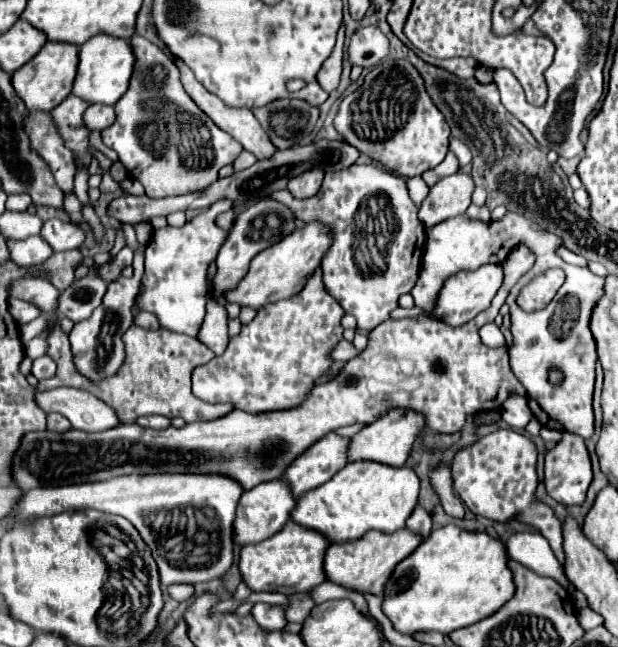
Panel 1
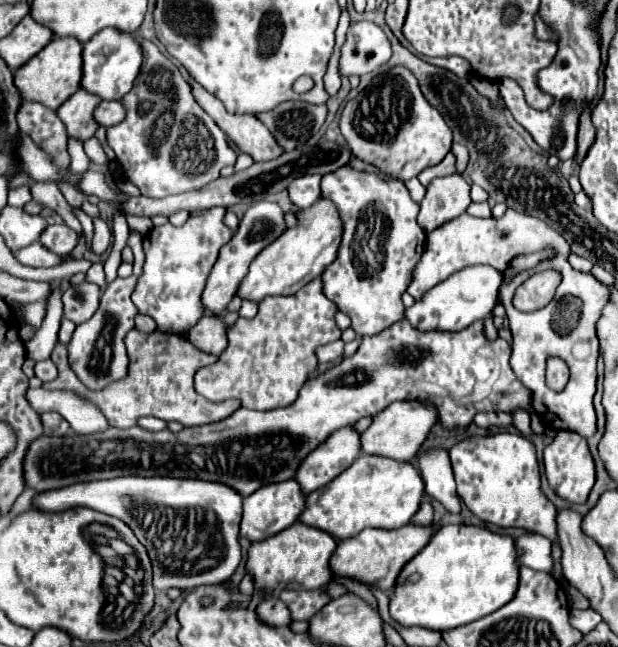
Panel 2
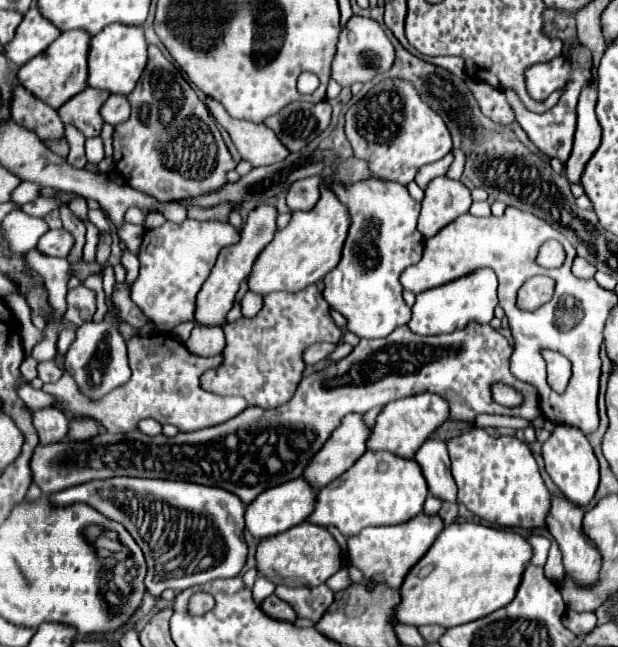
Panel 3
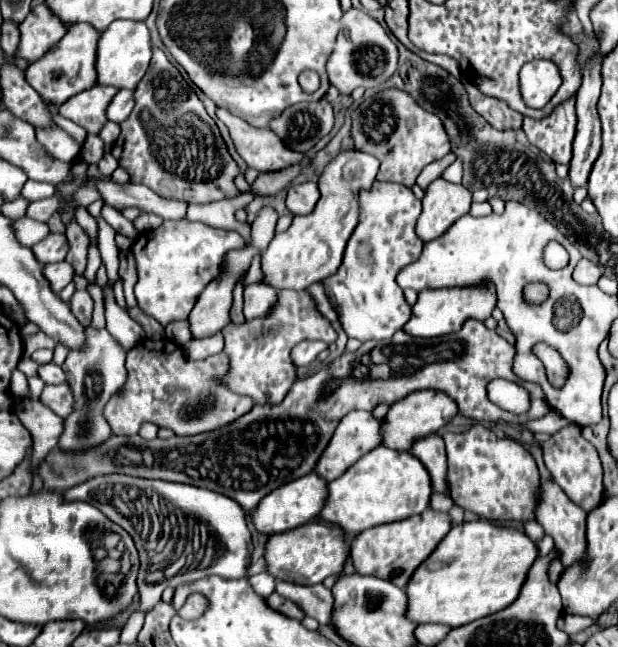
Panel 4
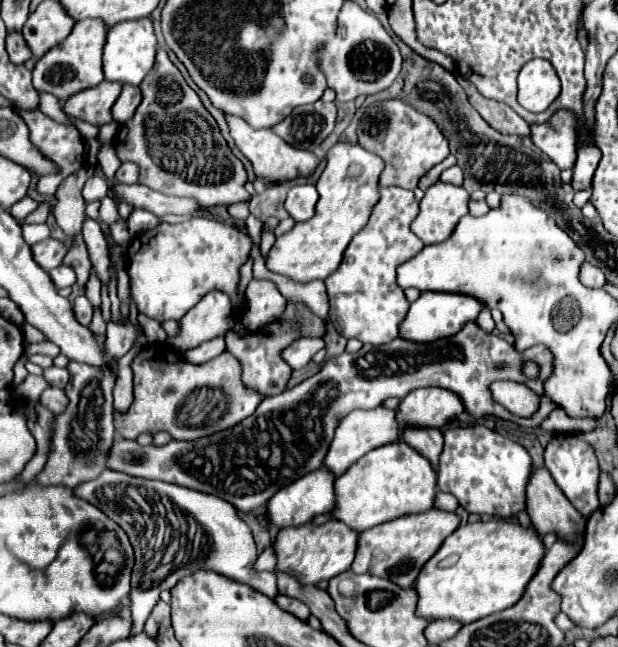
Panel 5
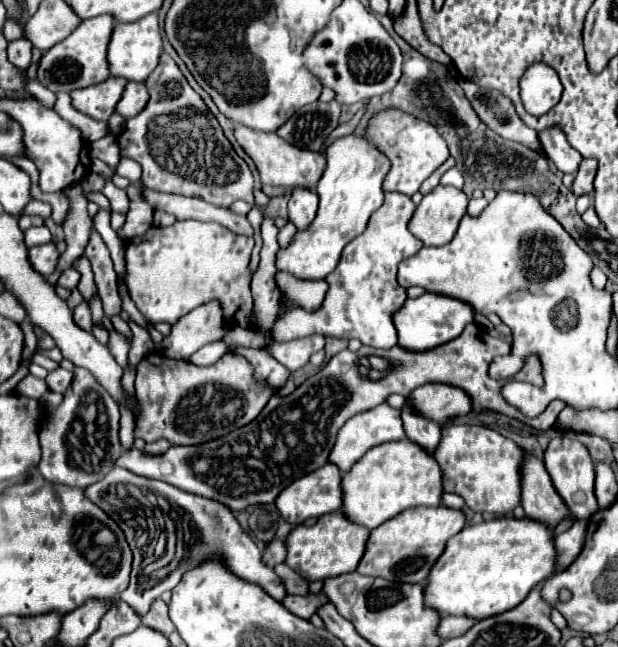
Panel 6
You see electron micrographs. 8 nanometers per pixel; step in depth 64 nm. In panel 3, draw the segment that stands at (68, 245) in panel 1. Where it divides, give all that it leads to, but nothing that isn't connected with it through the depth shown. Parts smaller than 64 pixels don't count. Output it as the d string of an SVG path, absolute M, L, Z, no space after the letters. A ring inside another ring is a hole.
M48 230L38 246L38 252L46 254L46 256L54 256L54 258L66 258L68 252L72 250L72 236L68 236L66 230Z

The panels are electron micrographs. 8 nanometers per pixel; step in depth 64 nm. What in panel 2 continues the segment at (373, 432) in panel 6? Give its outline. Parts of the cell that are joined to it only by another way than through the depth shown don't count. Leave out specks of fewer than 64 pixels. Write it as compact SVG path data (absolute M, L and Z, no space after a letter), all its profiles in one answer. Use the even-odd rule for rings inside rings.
M354 426L340 428L300 464L296 480L306 494L326 486L332 478L344 472L360 456L360 432Z

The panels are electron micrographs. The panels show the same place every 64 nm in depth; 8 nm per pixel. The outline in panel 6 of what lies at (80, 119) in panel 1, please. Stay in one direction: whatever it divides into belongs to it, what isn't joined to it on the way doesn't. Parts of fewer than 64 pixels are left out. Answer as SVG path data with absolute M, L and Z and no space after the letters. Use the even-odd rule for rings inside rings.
M110 76L108 80L96 84L96 86L88 86L88 88L70 92L72 104L76 110L88 114L90 118L108 122L110 114L116 110L118 100L122 98L126 84L128 84L128 80L124 80L120 76Z

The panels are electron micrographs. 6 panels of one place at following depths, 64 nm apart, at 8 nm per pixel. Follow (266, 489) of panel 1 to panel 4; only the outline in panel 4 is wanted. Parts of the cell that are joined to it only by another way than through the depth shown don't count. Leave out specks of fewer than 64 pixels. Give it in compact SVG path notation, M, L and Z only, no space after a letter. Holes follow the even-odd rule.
M316 472L302 476L300 480L292 480L292 484L284 484L282 488L276 488L276 492L270 492L254 510L254 526L264 532L264 534L276 534L276 532L284 532L296 526L302 526L306 522L312 522L320 510L324 508L328 498L328 482L318 476Z

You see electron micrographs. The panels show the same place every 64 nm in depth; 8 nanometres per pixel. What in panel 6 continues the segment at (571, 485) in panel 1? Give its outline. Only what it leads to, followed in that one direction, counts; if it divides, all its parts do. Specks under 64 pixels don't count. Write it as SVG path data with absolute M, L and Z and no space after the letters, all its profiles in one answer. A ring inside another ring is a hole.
M556 436L550 440L548 450L544 452L544 462L546 462L546 470L552 478L552 484L556 486L556 492L560 494L560 498L564 500L568 510L576 518L590 518L598 510L598 504L596 504L596 496L594 496L594 462L592 462L586 446L574 438Z

